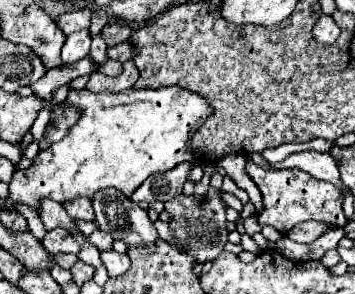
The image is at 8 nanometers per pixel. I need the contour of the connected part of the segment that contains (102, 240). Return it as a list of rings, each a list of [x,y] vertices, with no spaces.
[[[101,229],[93,231],[89,239],[99,247],[99,251],[109,251],[109,249],[111,249],[111,245],[113,245],[113,237],[111,237],[109,233],[103,233]]]

